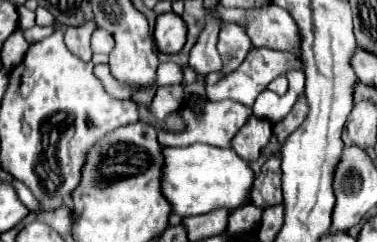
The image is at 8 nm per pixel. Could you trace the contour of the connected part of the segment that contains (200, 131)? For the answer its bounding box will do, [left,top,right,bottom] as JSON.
[158,99,252,147]

